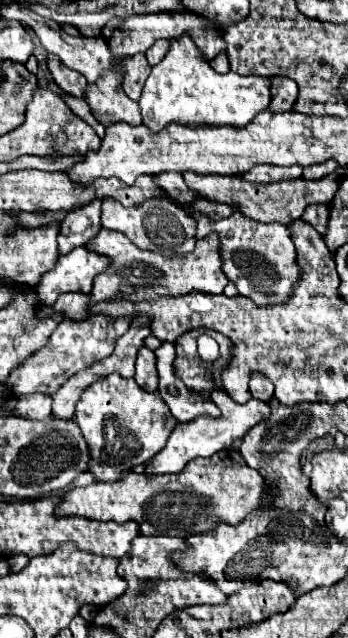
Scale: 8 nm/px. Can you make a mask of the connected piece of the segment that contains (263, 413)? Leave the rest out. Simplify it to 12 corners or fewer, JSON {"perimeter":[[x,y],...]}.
{"perimeter":[[216,390],[220,418],[178,424],[146,474],[176,474],[230,448],[270,418],[270,404],[238,404]]}

